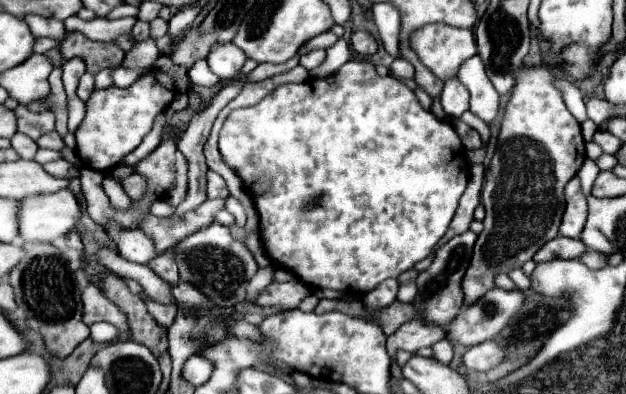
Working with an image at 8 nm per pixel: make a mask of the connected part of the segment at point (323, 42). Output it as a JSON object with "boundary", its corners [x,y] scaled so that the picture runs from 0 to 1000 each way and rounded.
{"boundary":[[[524,76],[524,81],[514,81],[514,86],[508,86],[505,96],[492,102],[492,107],[479,122],[479,137],[495,132],[495,127],[505,127],[505,122],[527,122],[527,117],[530,117],[530,112],[537,112],[537,107],[540,107],[540,91],[537,91],[537,86],[530,86],[530,81]]]}

